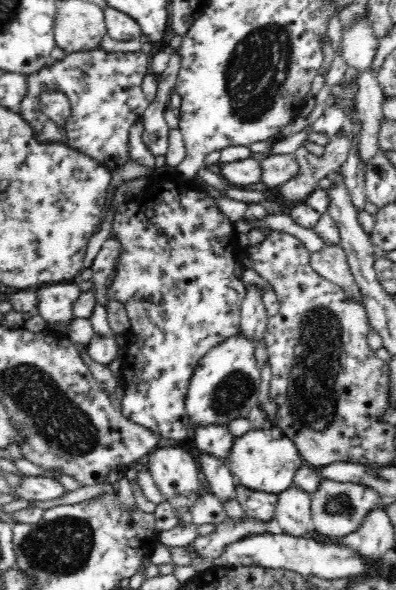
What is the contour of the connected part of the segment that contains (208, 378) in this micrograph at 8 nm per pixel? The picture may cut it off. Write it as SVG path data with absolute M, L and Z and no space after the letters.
M239 333L222 344L217 344L198 361L186 392L186 413L197 426L229 423L236 418L247 418L257 406L260 371L254 357L256 341Z

